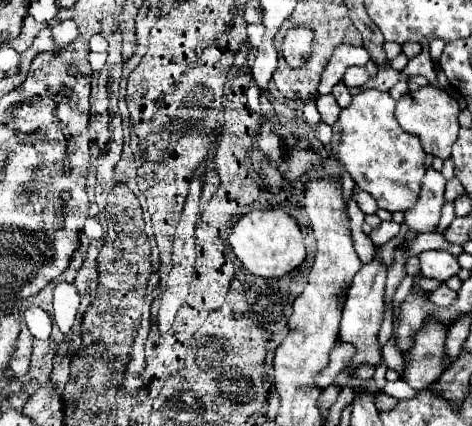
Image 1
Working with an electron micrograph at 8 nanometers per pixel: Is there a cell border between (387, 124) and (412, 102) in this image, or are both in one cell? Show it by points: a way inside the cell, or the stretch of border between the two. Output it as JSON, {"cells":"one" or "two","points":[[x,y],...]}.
{"cells":"two","points":[[397,101],[395,115],[400,126],[406,132],[417,134],[420,137],[423,149],[427,154]]}

